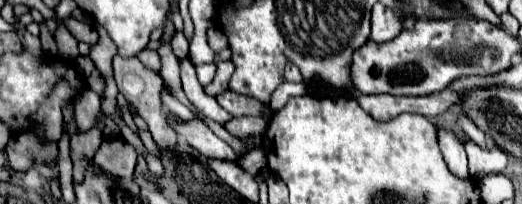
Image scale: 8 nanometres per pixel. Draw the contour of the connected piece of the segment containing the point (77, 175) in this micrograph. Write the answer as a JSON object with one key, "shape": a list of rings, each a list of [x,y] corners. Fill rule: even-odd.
{"shape":[[[100,123],[94,125],[90,131],[86,131],[84,135],[76,135],[70,141],[72,147],[72,163],[73,163],[73,184],[80,183],[84,179],[86,165],[86,157],[92,157],[94,151],[100,147],[102,143],[102,129]]]}

